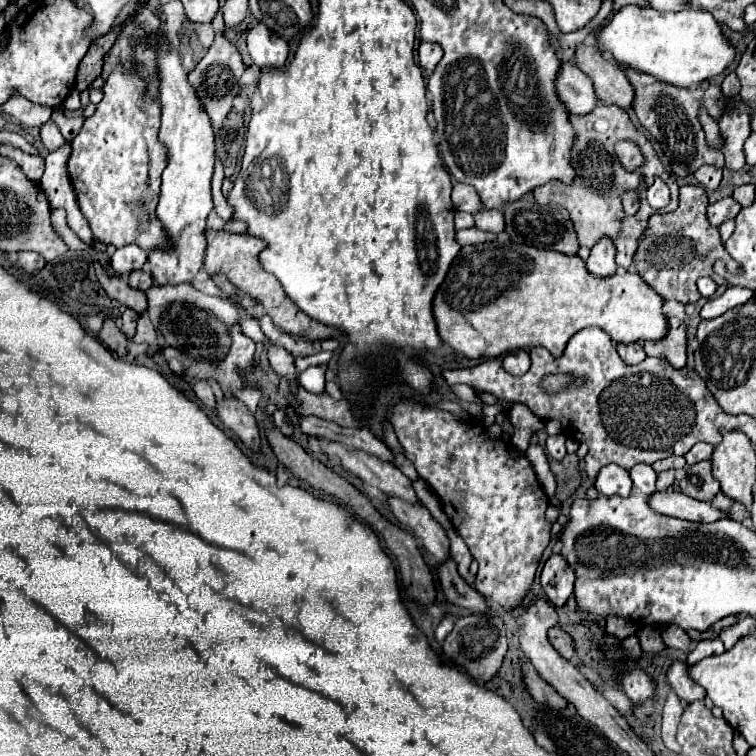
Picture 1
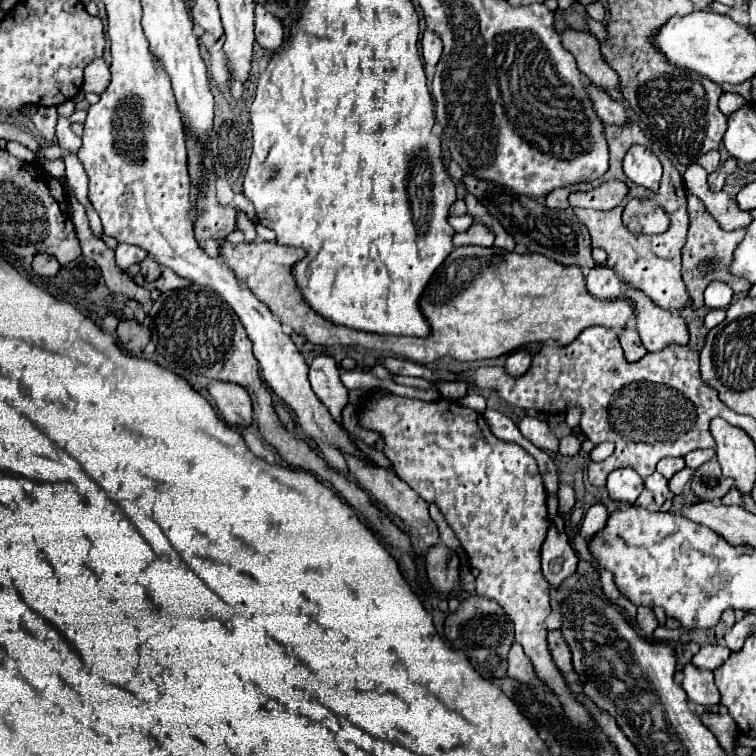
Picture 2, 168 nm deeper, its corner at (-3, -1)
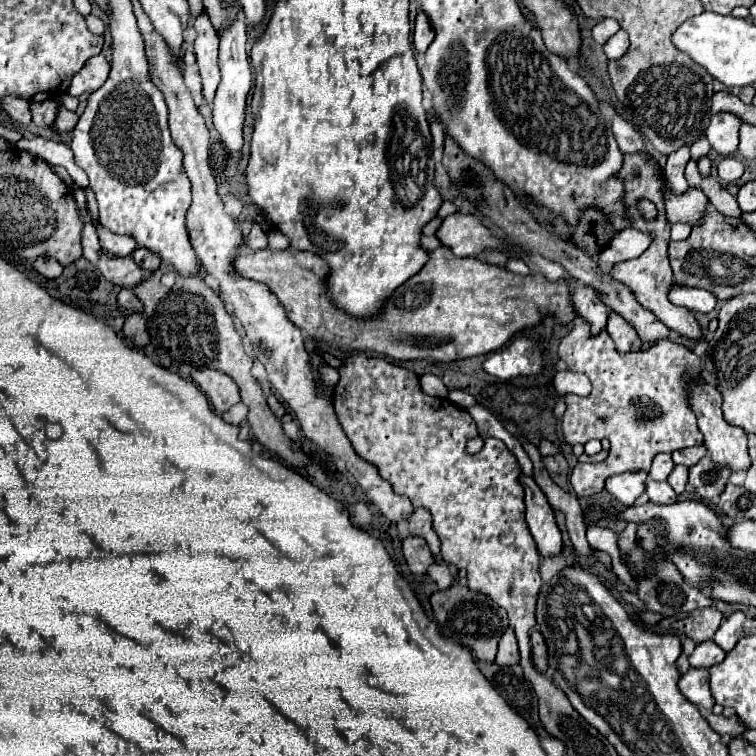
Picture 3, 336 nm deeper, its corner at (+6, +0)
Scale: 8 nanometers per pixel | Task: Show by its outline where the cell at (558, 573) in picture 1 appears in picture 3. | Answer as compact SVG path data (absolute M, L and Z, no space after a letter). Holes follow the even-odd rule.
M520 473L520 483L524 489L526 503L526 523L530 533L538 545L538 551L544 557L554 557L562 553L562 535L554 519L554 511L542 493L542 489L534 483L532 477Z

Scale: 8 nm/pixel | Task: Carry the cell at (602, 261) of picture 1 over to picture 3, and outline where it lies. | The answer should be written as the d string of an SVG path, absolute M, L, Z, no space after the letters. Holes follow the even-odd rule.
M578 285L572 293L572 303L574 303L574 311L590 325L592 333L600 333L600 329L606 327L606 319L608 319L606 307L592 287Z

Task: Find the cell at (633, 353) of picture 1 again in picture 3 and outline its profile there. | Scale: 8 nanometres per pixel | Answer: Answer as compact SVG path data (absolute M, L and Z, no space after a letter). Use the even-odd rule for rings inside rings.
M612 311L610 317L608 317L606 331L608 331L608 335L612 337L612 341L616 343L616 349L618 349L620 353L638 351L640 345L642 345L642 341L640 341L640 337L638 337L636 329L634 329L624 317L620 317L620 315L614 313L614 311Z

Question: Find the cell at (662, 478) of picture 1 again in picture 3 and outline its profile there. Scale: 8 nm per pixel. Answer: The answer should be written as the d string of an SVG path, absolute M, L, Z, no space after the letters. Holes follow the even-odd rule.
M676 465L674 471L668 475L668 483L676 493L682 493L686 483L688 483L688 467L684 465Z

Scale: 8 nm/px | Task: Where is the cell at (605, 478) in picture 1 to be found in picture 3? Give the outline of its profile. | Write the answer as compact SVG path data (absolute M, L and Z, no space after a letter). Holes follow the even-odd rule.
M628 471L620 475L612 475L606 481L606 491L612 493L624 505L634 505L634 501L644 493L648 473L644 471Z

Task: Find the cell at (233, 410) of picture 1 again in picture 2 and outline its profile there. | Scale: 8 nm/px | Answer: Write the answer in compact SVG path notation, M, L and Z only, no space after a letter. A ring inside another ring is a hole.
M211 382L209 394L213 396L219 414L227 424L249 428L253 422L253 410L251 410L251 398L247 390L239 384L231 382Z

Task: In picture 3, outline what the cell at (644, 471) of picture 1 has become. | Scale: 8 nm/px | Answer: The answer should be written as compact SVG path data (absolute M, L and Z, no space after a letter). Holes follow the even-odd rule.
M648 481L646 493L652 503L676 503L678 495L666 481Z

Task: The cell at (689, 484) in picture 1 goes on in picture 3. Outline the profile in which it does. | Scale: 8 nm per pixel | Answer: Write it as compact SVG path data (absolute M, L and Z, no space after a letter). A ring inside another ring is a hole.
M708 455L700 459L700 463L690 467L690 487L704 499L710 501L712 497L720 495L730 479L730 469L712 463Z

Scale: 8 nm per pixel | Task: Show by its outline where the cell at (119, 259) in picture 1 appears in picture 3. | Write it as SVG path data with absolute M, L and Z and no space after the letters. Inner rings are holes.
M92 221L92 225L96 227L96 233L98 233L102 251L104 251L108 257L126 257L126 255L130 255L130 253L136 249L134 237L112 233L112 231L104 229L100 223L94 223L94 221Z

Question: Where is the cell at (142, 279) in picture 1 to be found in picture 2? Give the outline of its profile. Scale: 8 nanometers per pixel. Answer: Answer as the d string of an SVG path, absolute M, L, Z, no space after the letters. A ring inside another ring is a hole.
M145 258L139 266L141 266L141 276L145 276L147 282L153 282L153 280L157 280L161 276L159 264L153 258Z

